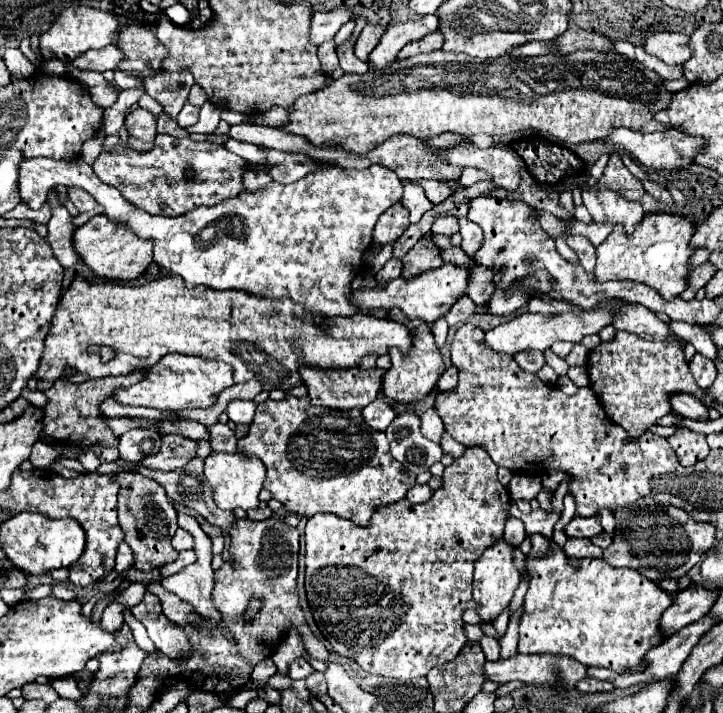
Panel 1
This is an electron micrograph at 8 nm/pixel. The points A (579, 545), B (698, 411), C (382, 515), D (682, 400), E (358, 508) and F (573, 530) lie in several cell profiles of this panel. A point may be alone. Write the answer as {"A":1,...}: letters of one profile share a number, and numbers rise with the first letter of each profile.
{"A":1,"B":2,"C":3,"D":2,"E":4,"F":5}

